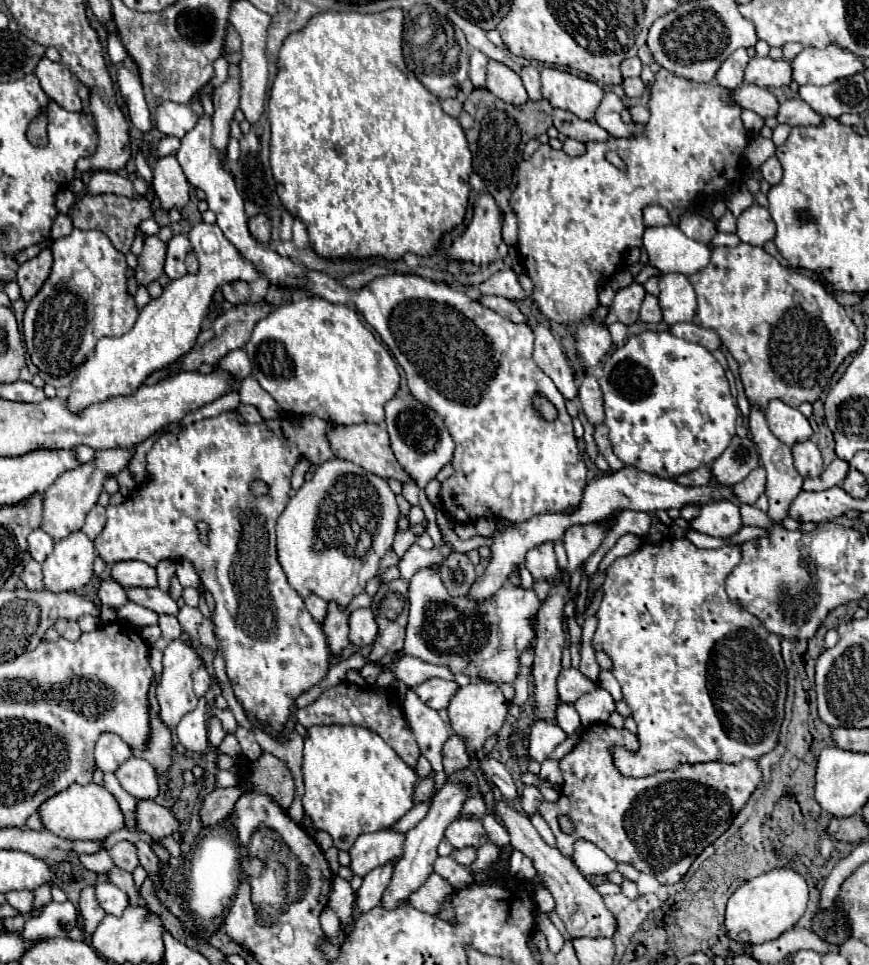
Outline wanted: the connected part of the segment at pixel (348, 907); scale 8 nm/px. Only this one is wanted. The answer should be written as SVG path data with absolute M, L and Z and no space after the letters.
M334 877L334 885L332 885L332 893L330 893L330 901L328 907L336 911L336 915L340 915L342 925L350 925L352 923L352 915L354 915L354 907L356 907L356 893L352 891L350 883Z

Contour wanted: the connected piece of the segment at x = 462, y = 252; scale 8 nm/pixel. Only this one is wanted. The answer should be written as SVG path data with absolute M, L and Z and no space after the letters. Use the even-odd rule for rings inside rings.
M482 193L474 203L472 221L464 229L464 233L452 241L452 245L444 251L448 259L454 261L470 261L474 265L486 265L496 261L498 245L502 243L500 235L502 213L492 195Z

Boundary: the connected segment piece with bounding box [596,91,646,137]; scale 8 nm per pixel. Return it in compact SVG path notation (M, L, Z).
M606 91L600 107L596 109L596 123L610 133L610 137L640 137L644 135L644 123L624 123L620 119L622 101L612 93Z

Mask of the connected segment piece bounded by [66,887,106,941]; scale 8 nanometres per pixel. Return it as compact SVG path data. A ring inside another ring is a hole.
M84 887L82 889L82 895L80 895L80 915L78 915L78 923L68 929L66 937L72 939L72 941L86 941L92 935L92 931L98 927L98 923L104 919L104 915L106 913L96 903L94 887Z

